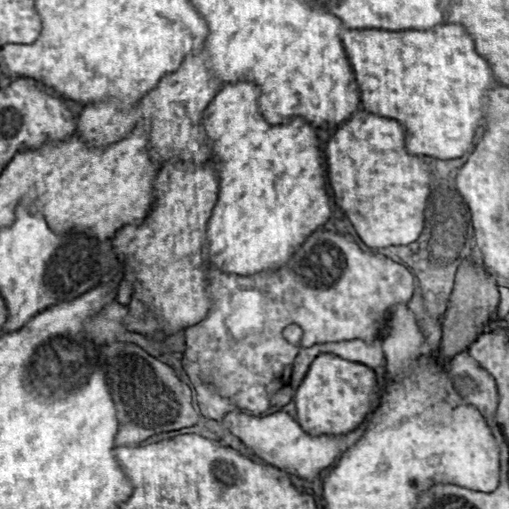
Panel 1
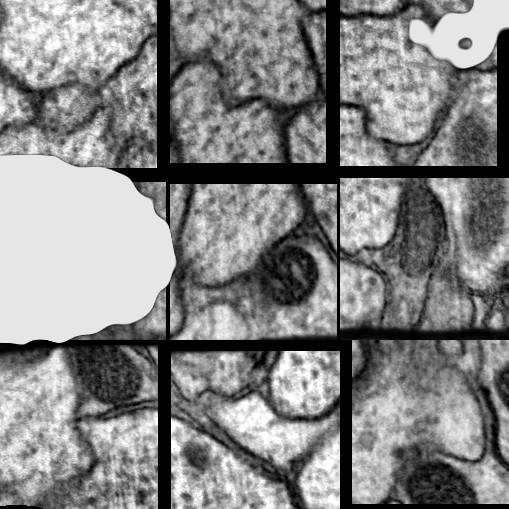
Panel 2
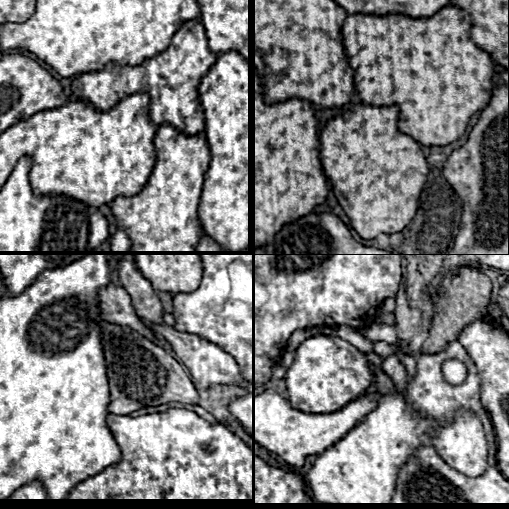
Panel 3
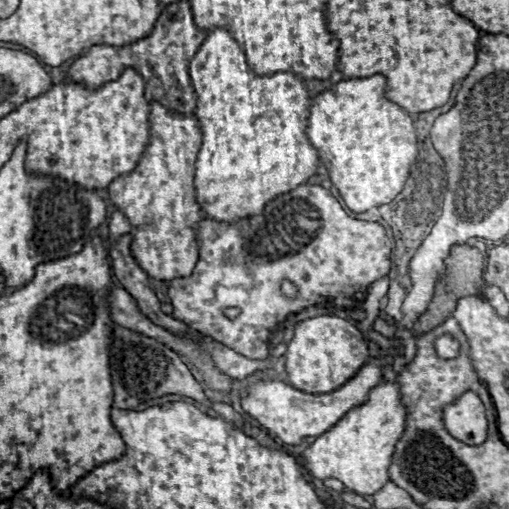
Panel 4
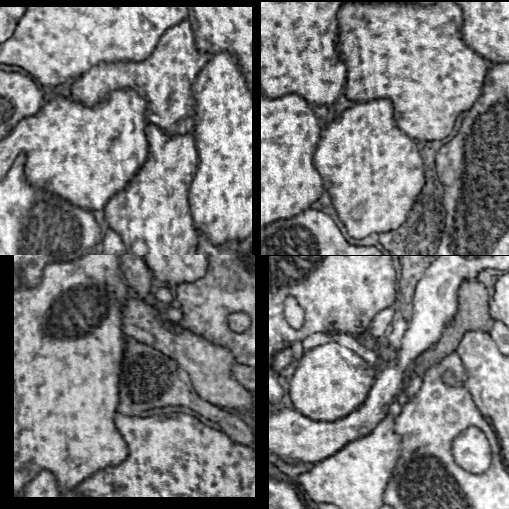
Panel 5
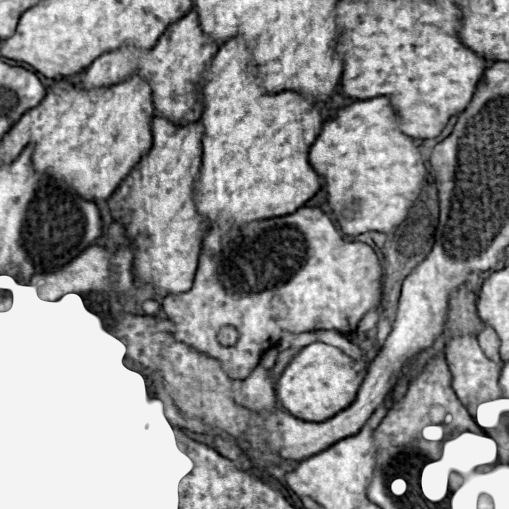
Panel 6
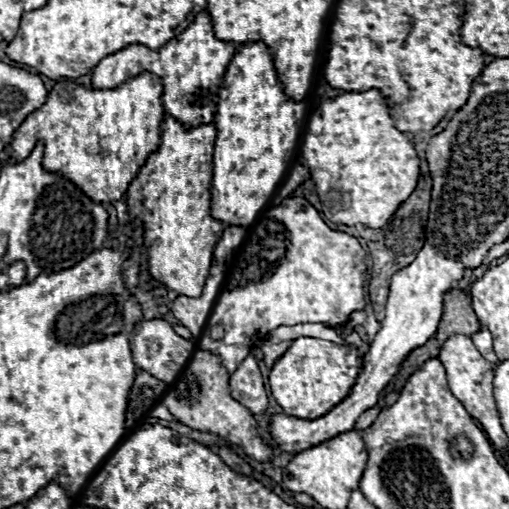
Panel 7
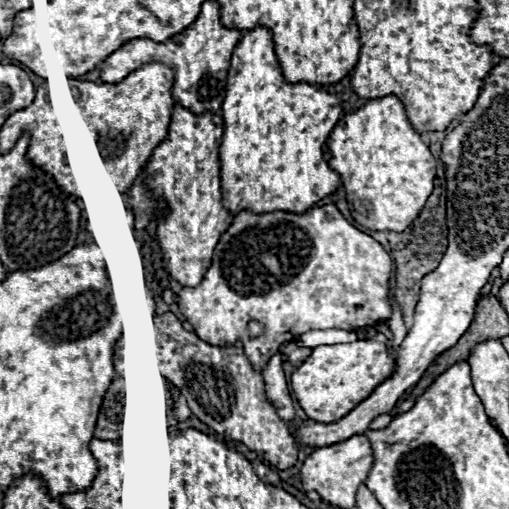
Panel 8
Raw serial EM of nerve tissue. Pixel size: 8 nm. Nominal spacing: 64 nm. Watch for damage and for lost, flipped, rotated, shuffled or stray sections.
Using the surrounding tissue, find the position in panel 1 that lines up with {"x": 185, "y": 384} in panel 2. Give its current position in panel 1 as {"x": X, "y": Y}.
{"x": 212, "y": 405}

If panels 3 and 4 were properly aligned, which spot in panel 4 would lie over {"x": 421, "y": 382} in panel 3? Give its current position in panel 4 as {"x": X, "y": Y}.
{"x": 416, "y": 355}

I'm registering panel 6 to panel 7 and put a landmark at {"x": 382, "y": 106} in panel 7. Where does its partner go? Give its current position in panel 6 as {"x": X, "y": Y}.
{"x": 394, "y": 112}

